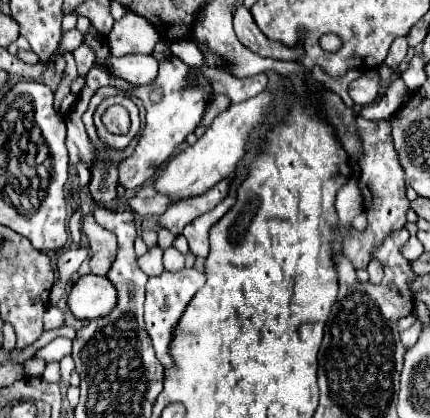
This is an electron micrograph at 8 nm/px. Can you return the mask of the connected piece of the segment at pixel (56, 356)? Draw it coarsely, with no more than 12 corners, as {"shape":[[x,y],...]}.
{"shape":[[51,341],[37,353],[45,361],[61,361],[71,355],[71,341]]}

